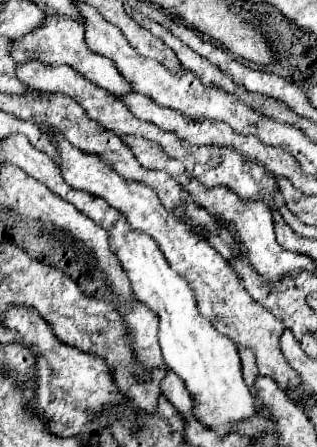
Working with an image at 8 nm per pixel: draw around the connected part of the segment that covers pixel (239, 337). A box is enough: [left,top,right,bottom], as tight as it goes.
[57,137,301,389]

